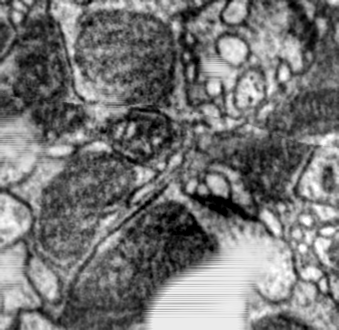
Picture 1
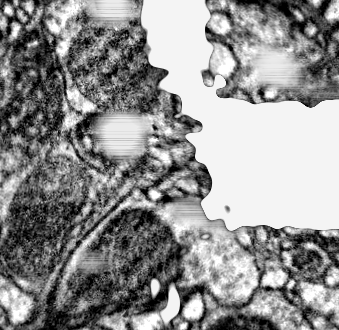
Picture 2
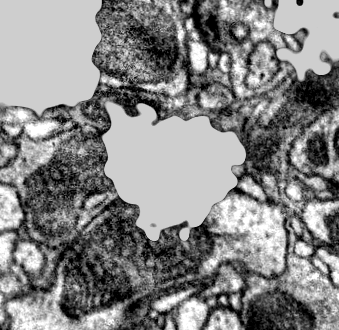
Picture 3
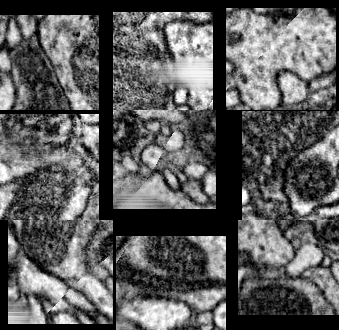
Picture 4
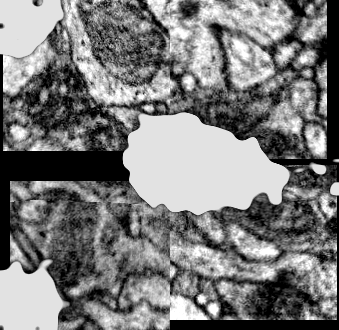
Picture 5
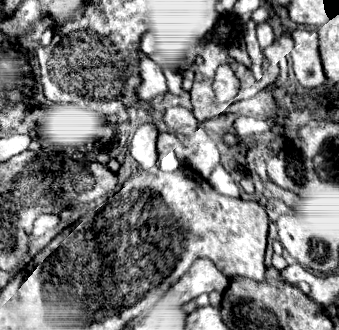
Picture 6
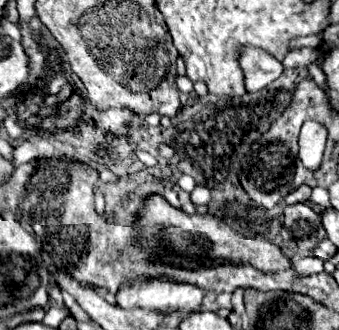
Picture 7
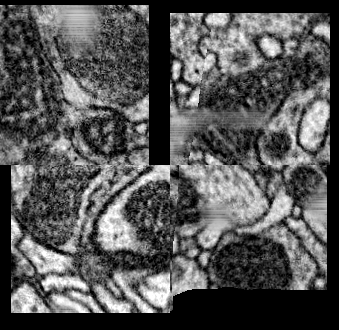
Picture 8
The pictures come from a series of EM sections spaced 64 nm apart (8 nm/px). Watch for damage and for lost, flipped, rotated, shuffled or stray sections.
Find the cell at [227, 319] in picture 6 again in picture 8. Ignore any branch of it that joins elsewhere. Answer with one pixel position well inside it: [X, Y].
[270, 268]

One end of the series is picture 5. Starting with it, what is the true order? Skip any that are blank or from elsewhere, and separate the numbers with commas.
5, 7, 4, 8, 2, 1, 3, 6

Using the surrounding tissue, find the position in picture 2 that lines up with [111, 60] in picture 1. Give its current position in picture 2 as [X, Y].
[103, 67]

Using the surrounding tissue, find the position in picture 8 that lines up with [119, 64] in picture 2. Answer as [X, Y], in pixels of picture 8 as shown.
[113, 49]

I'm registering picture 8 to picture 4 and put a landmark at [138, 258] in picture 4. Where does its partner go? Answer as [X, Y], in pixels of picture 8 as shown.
[135, 225]

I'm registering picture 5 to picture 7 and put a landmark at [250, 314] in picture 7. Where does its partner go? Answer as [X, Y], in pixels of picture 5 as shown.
[229, 303]

